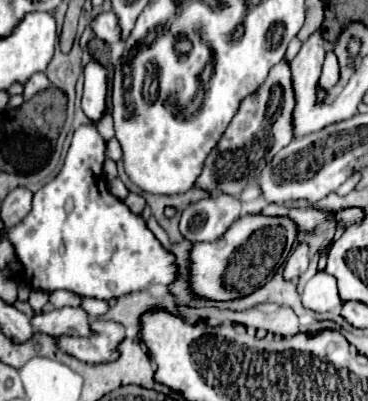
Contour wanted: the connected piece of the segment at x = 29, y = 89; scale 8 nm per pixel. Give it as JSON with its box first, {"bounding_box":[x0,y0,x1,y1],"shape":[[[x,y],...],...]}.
{"bounding_box":[23,73,49,99],"shape":[[[35,73],[27,83],[25,83],[25,91],[23,91],[23,97],[25,99],[31,99],[35,93],[43,91],[49,87],[49,79],[45,73]]]}

